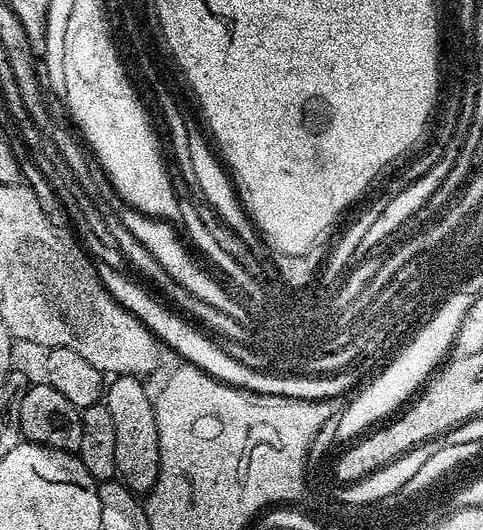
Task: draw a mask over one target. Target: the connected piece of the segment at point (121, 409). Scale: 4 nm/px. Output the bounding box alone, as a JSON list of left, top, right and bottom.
[104,374,160,492]

